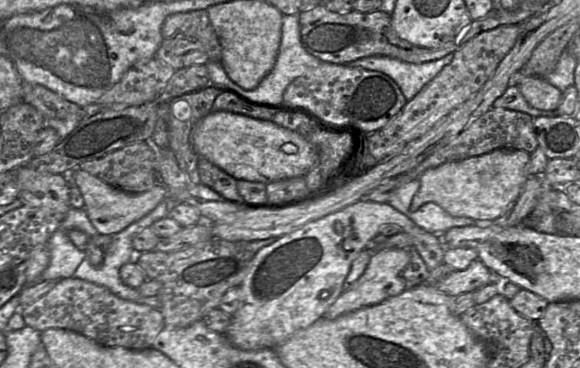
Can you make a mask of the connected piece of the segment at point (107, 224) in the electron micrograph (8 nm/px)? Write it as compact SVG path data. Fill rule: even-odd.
M81 169L67 170L62 174L71 185L74 183L84 199L84 210L91 223L100 234L116 234L130 224L140 220L151 212L168 194L163 183L158 183L150 190L142 193L127 193Z

